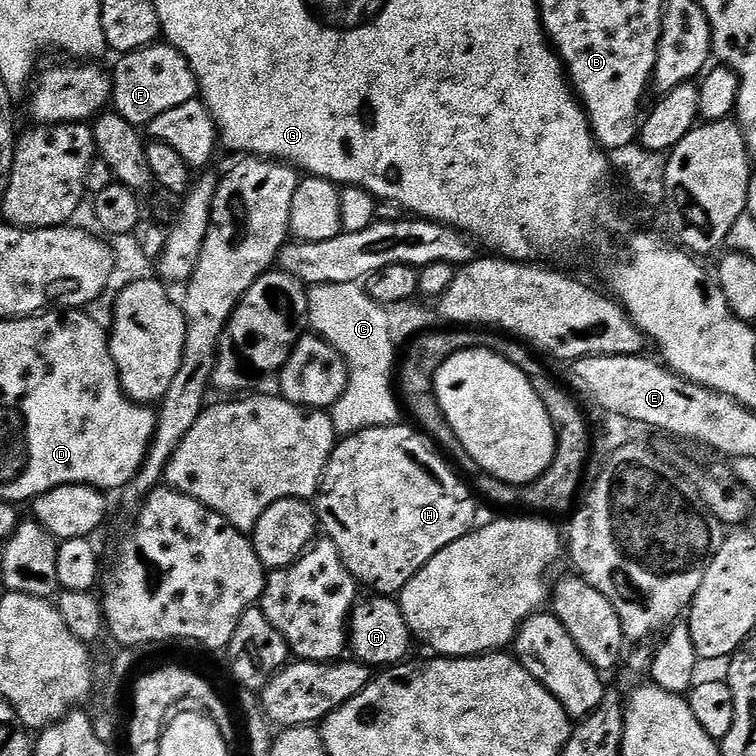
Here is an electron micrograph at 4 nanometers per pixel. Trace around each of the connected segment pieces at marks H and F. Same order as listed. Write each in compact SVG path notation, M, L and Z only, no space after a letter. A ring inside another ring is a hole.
M397 422L388 424L384 428L367 428L354 433L352 436L343 437L332 451L332 456L324 468L324 479L320 482L320 490L314 500L319 527L322 529L323 535L332 540L334 546L338 546L338 554L348 573L356 579L357 584L365 589L373 588L371 591L381 596L395 597L406 586L406 582L410 582L410 578L414 578L414 574L418 574L418 570L422 570L422 566L426 566L426 562L430 562L430 558L434 558L434 554L438 554L438 550L446 550L446 546L450 546L450 542L458 542L458 538L473 531L474 525L477 523L477 497L474 495L473 489L469 485L468 489L463 484L465 481L453 471L449 461L439 451L434 450L423 431L417 430L415 427L412 428L407 428L404 422Z
M157 42L149 48L139 48L137 52L126 52L119 57L116 69L111 69L112 81L111 107L126 122L137 126L147 126L158 118L158 114L166 114L166 110L174 110L174 106L182 106L182 102L197 99L198 89L194 70L190 70L190 62L173 44Z

